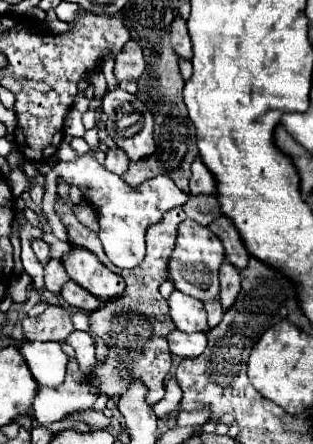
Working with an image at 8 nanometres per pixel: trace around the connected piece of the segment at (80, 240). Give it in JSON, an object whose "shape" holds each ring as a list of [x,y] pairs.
{"shape":[[[55,205],[55,211],[59,213],[61,221],[65,223],[67,227],[67,233],[69,233],[69,243],[73,245],[79,245],[79,247],[87,247],[89,251],[93,251],[97,257],[103,257],[105,251],[101,249],[101,241],[97,237],[97,233],[89,231],[85,225],[81,225],[75,215],[71,213],[71,209],[67,205]]]}

